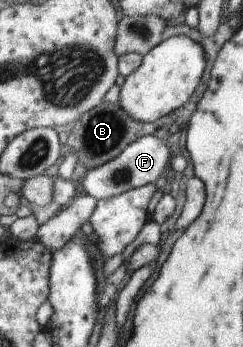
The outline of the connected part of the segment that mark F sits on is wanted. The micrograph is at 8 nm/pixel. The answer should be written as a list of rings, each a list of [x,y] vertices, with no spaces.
[[[145,135],[145,137],[141,137],[129,145],[119,157],[103,163],[99,167],[86,169],[85,175],[79,180],[80,192],[91,195],[99,201],[117,197],[151,183],[160,183],[167,165],[172,163],[172,159],[170,144],[167,140],[153,135]]]

